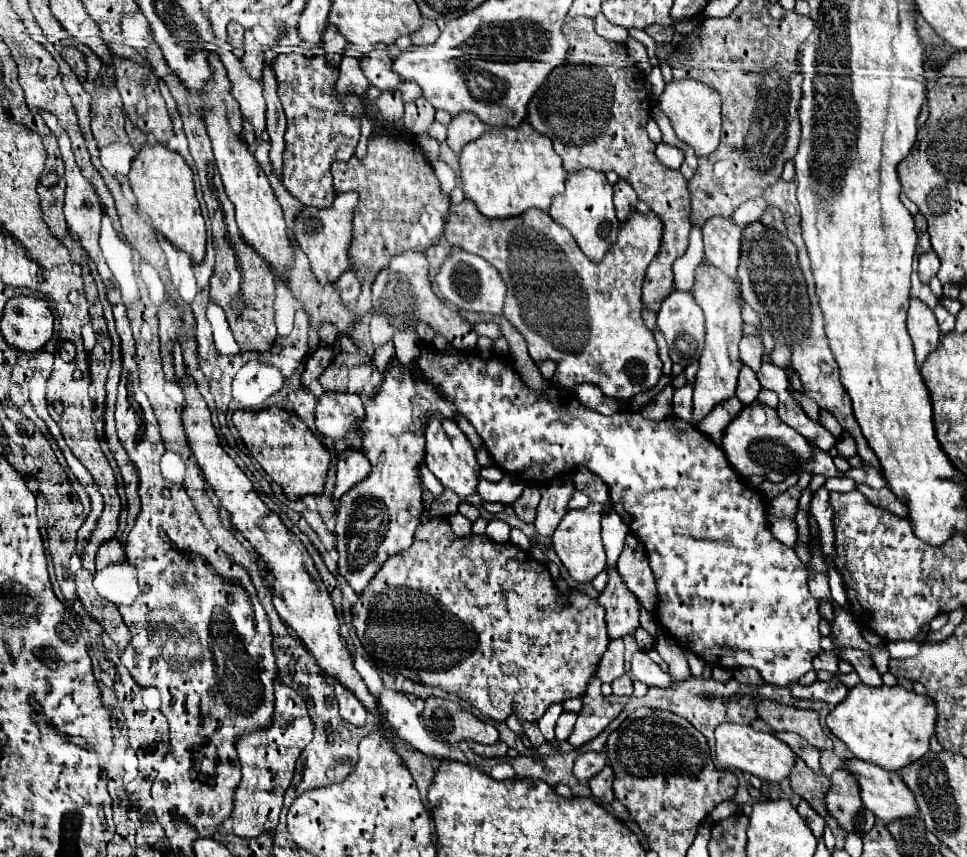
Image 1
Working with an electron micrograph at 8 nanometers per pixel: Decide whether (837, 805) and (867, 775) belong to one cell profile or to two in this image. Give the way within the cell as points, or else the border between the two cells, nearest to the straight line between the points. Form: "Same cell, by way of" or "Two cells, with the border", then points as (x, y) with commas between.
Two cells, with the border (841, 769), (851, 771), (851, 774), (854, 774), (855, 778), (858, 778), (859, 790), (863, 806), (866, 806), (877, 817), (877, 821)

